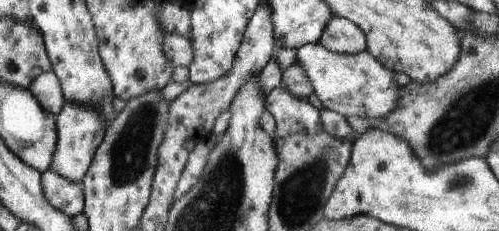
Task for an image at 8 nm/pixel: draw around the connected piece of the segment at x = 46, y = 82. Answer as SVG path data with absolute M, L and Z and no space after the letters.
M51 71L41 73L27 89L37 99L37 102L56 117L63 108L66 100L57 75Z

